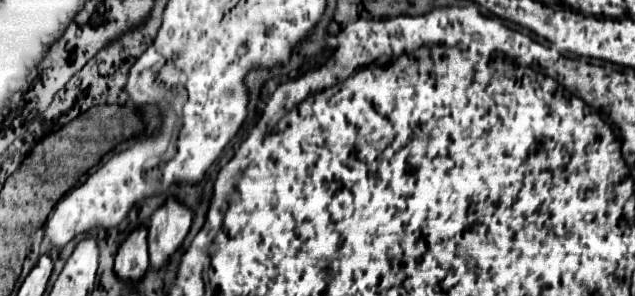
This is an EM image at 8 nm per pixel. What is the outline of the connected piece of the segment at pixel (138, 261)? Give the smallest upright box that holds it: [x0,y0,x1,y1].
[115,226,149,280]

